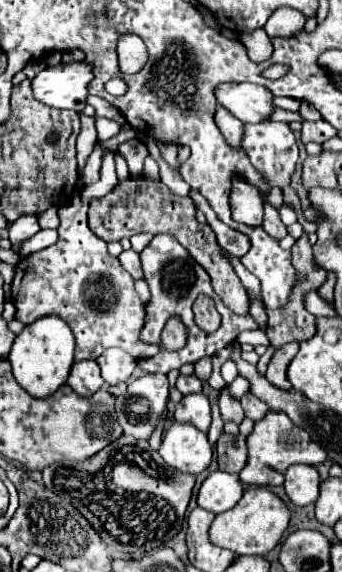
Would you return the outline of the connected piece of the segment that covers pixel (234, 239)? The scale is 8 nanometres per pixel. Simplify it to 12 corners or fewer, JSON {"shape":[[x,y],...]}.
{"shape":[[199,192],[189,196],[204,212],[221,248],[235,258],[251,248],[249,238],[222,223]]}

